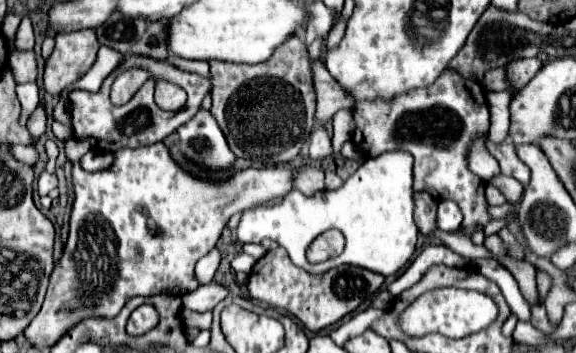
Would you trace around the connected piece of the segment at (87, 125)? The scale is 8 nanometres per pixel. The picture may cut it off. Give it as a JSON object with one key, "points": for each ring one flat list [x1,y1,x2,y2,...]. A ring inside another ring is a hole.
{"points":[[129,55,125,57,111,73,109,77,103,81,101,89,97,93,89,93,89,91,71,91,69,93,69,103,71,103,71,117,73,117,73,135,75,139,79,141,85,141,89,139,93,143,93,147,97,149,103,149,103,151,117,151,121,147,141,147,141,145,153,145,157,141,163,141,167,135,171,135,177,127,181,127,183,123,191,121,195,117,195,113,201,109,201,103,203,99,211,93,211,77,203,77,199,73,191,73,191,71,183,71,179,67,175,67,173,63,169,61,159,61,159,59,151,59,151,57,145,57,145,55],[129,67,147,67,155,79,167,79,179,87,183,87,189,95,187,103,183,109,179,109,177,113,175,111,161,111,159,105,155,103,153,99,153,87,155,87,155,81,147,81,135,95,129,103,121,105,121,107,115,107,109,99,109,89,111,89,111,83,113,79,119,75,119,71,123,69,129,69]]}

